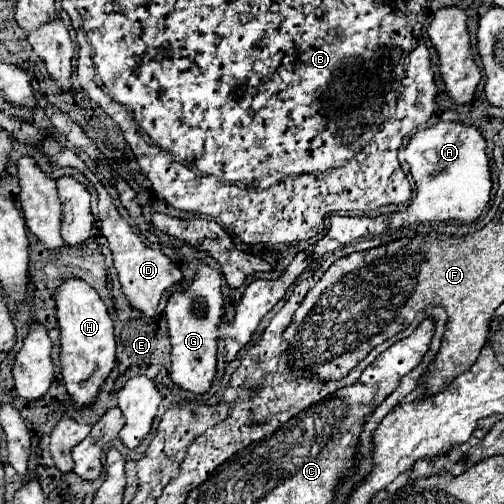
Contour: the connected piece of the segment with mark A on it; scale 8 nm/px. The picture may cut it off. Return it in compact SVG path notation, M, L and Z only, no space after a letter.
M440 120L426 130L418 130L406 146L406 162L416 182L416 196L408 204L406 216L400 218L404 224L424 222L474 222L490 200L490 170L486 156L486 140L478 126Z

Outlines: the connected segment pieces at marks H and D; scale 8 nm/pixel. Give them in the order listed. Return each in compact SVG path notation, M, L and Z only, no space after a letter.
M68 278L54 292L56 320L60 326L60 368L68 394L76 408L94 402L100 384L116 364L114 326L98 292L80 278Z
M104 188L98 190L98 220L100 220L102 234L106 236L108 246L112 250L114 266L116 266L116 272L118 272L118 278L120 278L120 284L122 284L122 290L124 290L128 302L134 308L142 310L146 316L156 316L156 308L162 298L162 292L182 280L180 268L168 256L164 256L160 250L148 248L140 240L140 236L134 234L134 230L128 226L128 222L118 214L110 194Z

